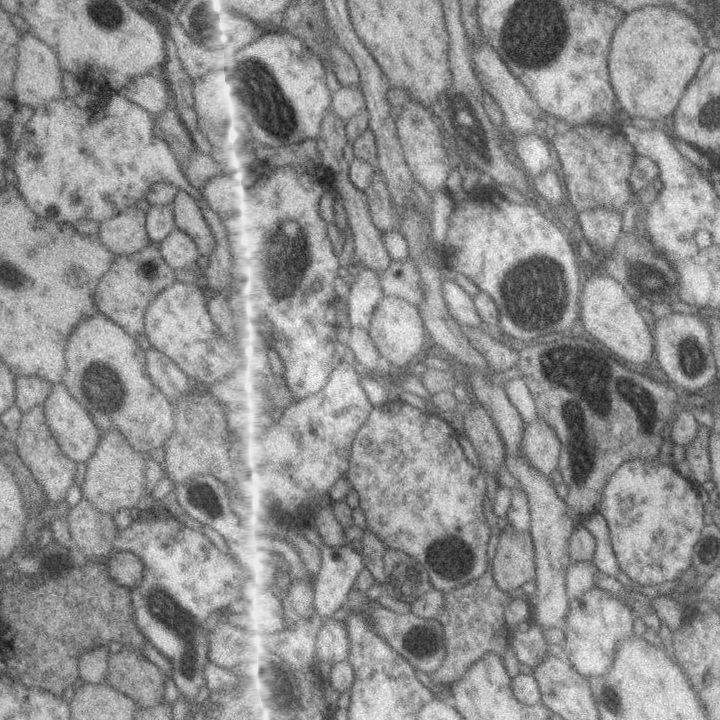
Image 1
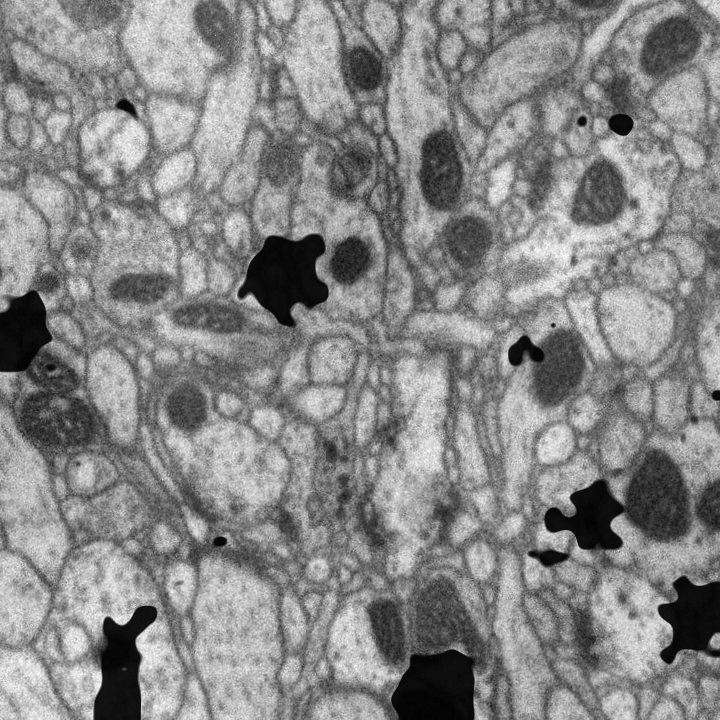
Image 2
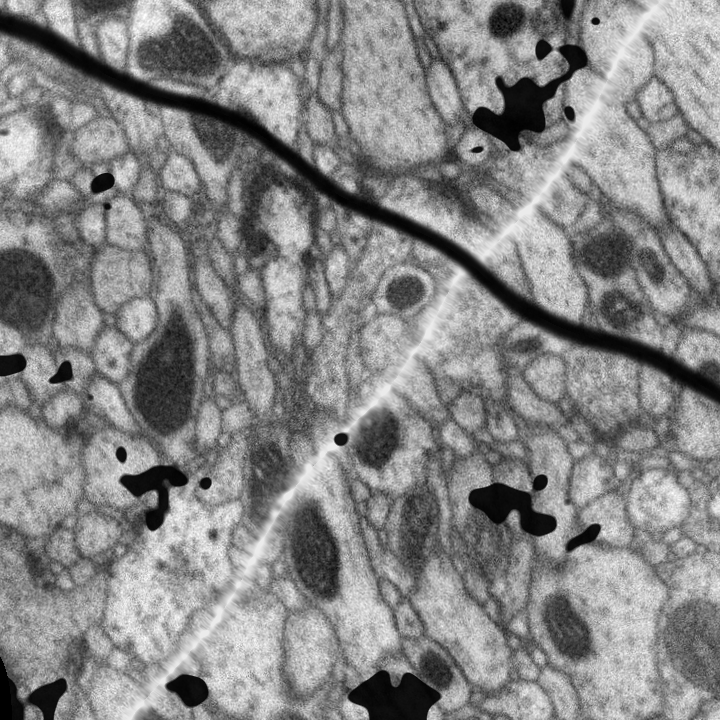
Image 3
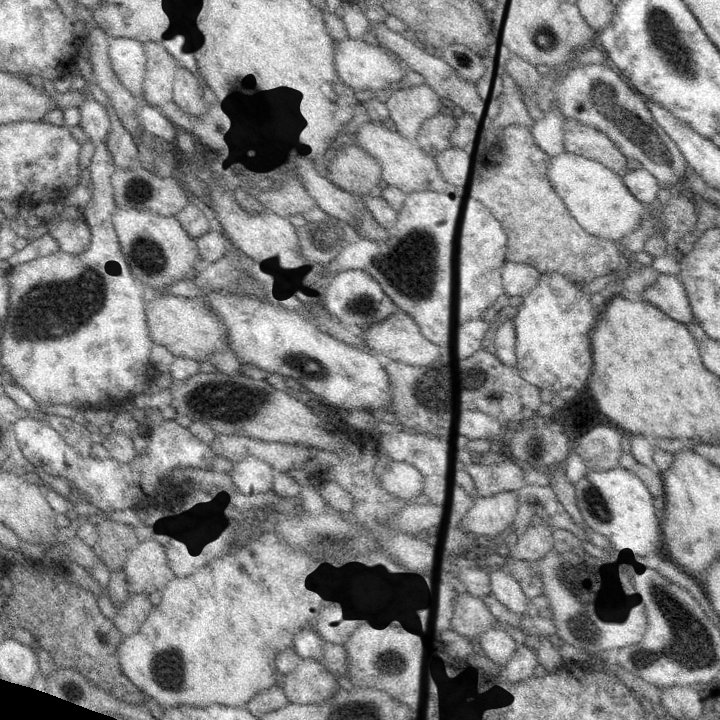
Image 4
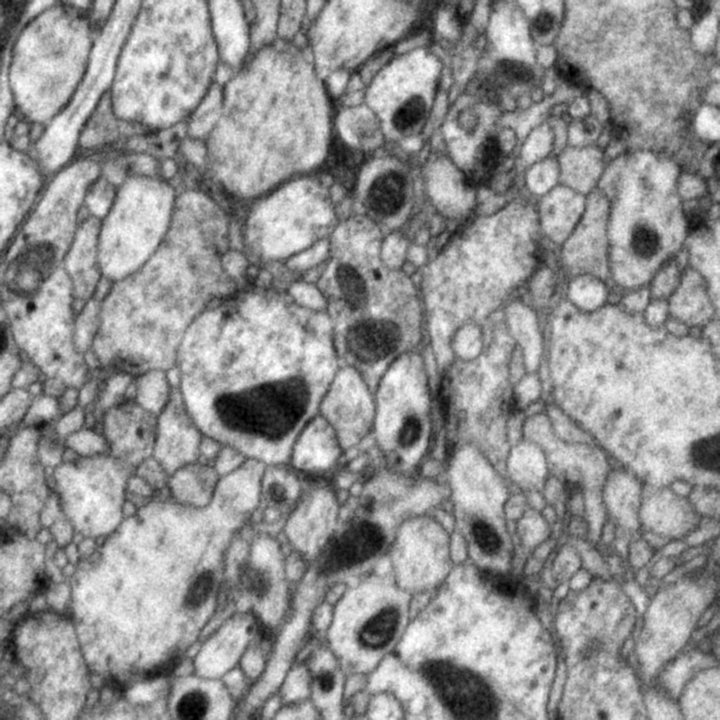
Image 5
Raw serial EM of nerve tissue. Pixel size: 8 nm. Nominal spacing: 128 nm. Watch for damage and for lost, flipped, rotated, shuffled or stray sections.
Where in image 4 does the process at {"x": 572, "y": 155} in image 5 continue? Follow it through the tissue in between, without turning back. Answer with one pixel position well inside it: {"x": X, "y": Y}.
{"x": 470, "y": 619}

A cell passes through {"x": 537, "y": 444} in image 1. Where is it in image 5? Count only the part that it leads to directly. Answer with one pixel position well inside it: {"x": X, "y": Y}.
{"x": 154, "y": 391}

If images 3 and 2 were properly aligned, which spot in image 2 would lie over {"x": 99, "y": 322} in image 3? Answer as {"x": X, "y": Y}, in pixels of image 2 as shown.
{"x": 600, "y": 455}

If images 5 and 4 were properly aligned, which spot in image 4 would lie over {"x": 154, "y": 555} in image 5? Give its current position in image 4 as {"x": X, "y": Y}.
{"x": 313, "y": 93}

